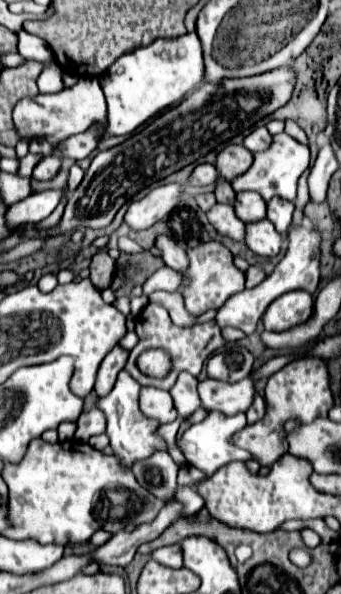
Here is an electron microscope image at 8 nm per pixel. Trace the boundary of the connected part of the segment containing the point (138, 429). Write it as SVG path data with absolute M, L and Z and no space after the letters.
M121 371L119 377L117 377L117 383L113 387L113 391L107 397L101 397L101 401L97 401L97 407L107 417L107 435L111 439L113 453L127 467L131 467L133 461L137 461L137 459L149 457L155 449L167 449L165 443L153 433L159 423L155 419L145 417L141 413L141 409L139 409L139 389L141 389L141 385L127 371Z

